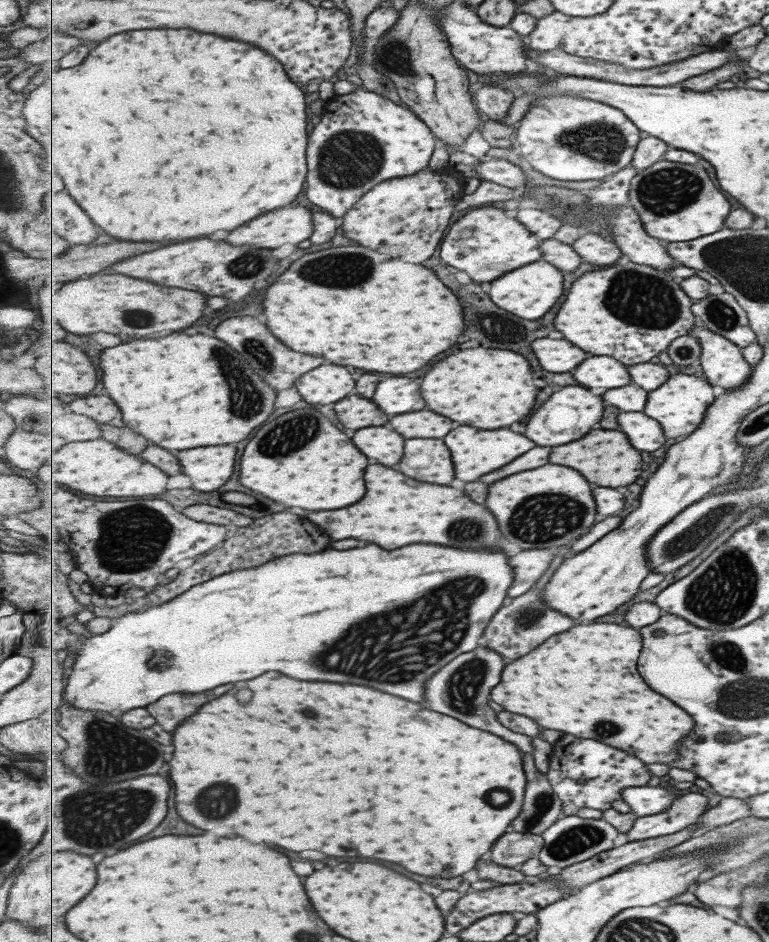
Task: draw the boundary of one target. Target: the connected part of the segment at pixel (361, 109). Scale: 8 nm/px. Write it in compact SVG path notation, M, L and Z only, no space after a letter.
M362 85L352 94L334 96L320 106L320 111L321 120L309 138L306 196L314 206L336 217L345 217L348 209L381 182L426 169L440 145L428 124L411 108L369 92Z

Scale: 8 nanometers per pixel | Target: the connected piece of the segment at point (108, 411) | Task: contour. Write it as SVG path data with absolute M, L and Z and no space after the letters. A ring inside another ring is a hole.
M93 395L90 397L73 397L67 400L68 411L85 414L103 422L103 424L113 424L113 426L125 426L123 424L123 414L119 406L109 398L109 396Z

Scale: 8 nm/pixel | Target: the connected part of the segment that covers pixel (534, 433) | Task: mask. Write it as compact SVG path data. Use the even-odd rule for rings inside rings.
M567 386L567 388L559 390L557 394L553 394L545 402L545 406L541 410L537 410L537 414L533 414L533 418L525 430L525 436L533 438L533 442L537 442L537 446L569 444L569 442L579 440L585 434L589 434L593 430L593 426L603 420L603 414L605 414L603 396L597 396L591 392L590 388L583 388L583 386Z

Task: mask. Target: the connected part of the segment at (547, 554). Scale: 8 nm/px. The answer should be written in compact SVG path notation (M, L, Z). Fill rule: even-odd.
M529 549L509 560L512 570L515 572L513 587L509 587L509 597L517 598L528 593L540 576L545 574L549 564L553 560L553 551Z

